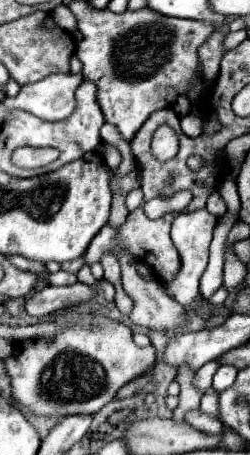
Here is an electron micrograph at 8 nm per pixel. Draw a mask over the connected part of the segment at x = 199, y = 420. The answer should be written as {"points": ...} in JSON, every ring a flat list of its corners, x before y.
{"points":[[192,410,190,414,186,414,186,422,204,434,222,434,222,422,202,414,200,410]]}

